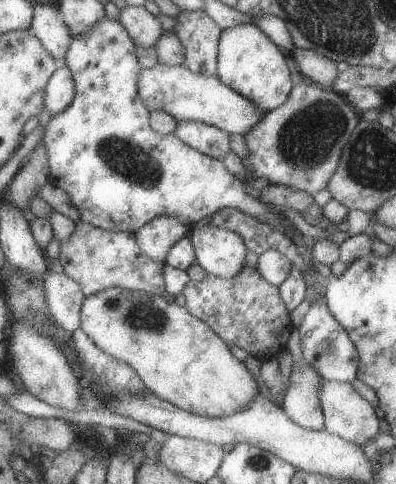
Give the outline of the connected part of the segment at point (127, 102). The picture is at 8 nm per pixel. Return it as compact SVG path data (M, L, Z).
M104 17L101 21L94 23L85 34L72 38L70 46L66 49L64 60L66 61L67 69L72 73L71 77L74 81L74 98L65 111L62 111L59 115L53 116L52 120L48 123L44 135L44 143L49 151L51 151L51 181L53 185L60 187L67 193L71 203L78 209L81 221L102 230L134 234L142 225L145 225L150 219L156 218L157 216L174 217L184 226L190 228L196 221L203 219L203 217L209 217L209 215L214 214L217 210L233 208L258 219L264 224L270 225L274 230L281 232L283 235L287 236L288 230L295 229L291 221L283 215L282 208L270 208L259 198L249 196L245 192L246 181L235 177L223 165L221 159L218 160L209 157L208 155L197 151L195 148L189 147L174 134L161 135L155 133L154 129L151 129L151 126L149 125L150 111L143 105L136 88L138 75L141 69L138 64L136 45L128 36L125 28L118 21Z

